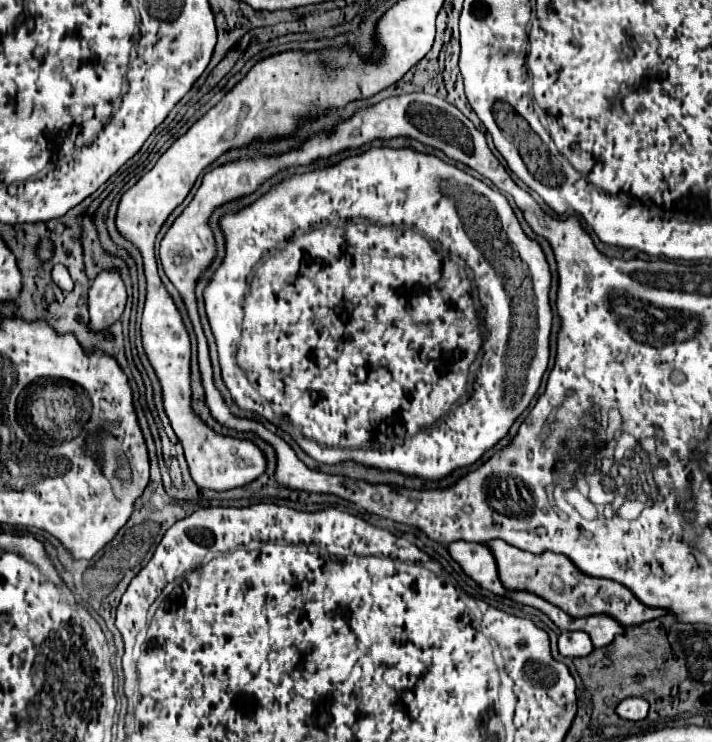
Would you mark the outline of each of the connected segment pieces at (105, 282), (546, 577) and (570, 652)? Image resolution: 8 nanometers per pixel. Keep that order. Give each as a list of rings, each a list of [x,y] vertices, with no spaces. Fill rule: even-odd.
[[[101,272],[89,288],[91,332],[105,332],[113,326],[125,308],[125,284],[117,272]]]
[[[491,540],[487,542],[487,548],[491,548],[491,554],[495,556],[501,584],[507,590],[525,590],[535,596],[541,596],[543,600],[559,606],[563,612],[567,612],[573,618],[607,614],[613,620],[617,620],[621,626],[633,626],[633,624],[643,624],[647,620],[653,620],[665,614],[665,610],[647,608],[627,588],[623,588],[623,584],[581,574],[575,568],[575,564],[565,556],[559,556],[553,552],[545,552],[545,554],[523,552],[511,544],[505,544],[503,540]]]
[[[581,630],[577,632],[561,632],[559,634],[559,654],[569,656],[569,658],[579,658],[579,656],[589,656],[593,652],[593,644],[589,636]]]

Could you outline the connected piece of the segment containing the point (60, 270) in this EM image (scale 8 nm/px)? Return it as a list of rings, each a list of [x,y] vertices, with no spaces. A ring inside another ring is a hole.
[[[55,264],[51,274],[53,274],[55,284],[57,284],[61,290],[71,290],[71,288],[73,288],[73,280],[71,280],[71,276],[69,276],[69,272],[67,272],[67,268],[65,268],[65,266]]]

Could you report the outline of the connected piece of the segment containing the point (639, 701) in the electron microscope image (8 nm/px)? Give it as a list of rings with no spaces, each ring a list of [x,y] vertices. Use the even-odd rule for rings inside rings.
[[[625,698],[617,708],[615,708],[619,718],[625,720],[643,720],[649,712],[649,704],[645,698]]]

